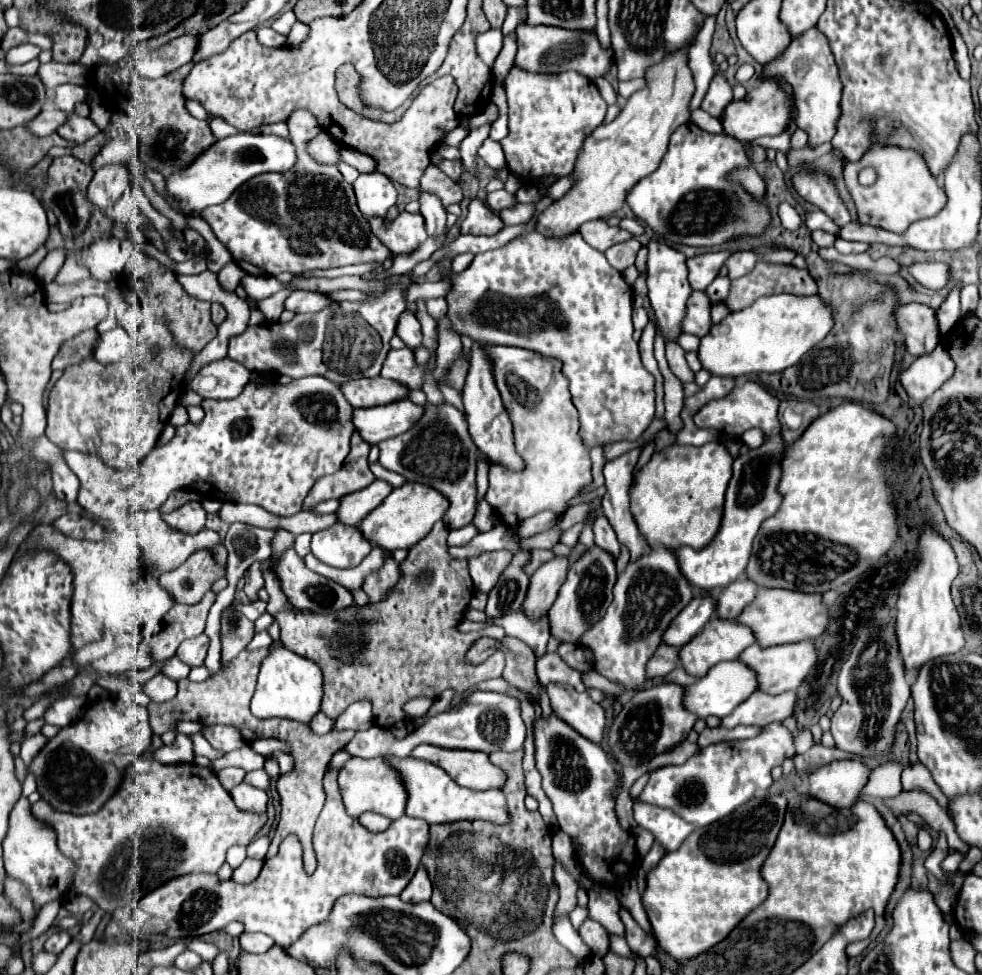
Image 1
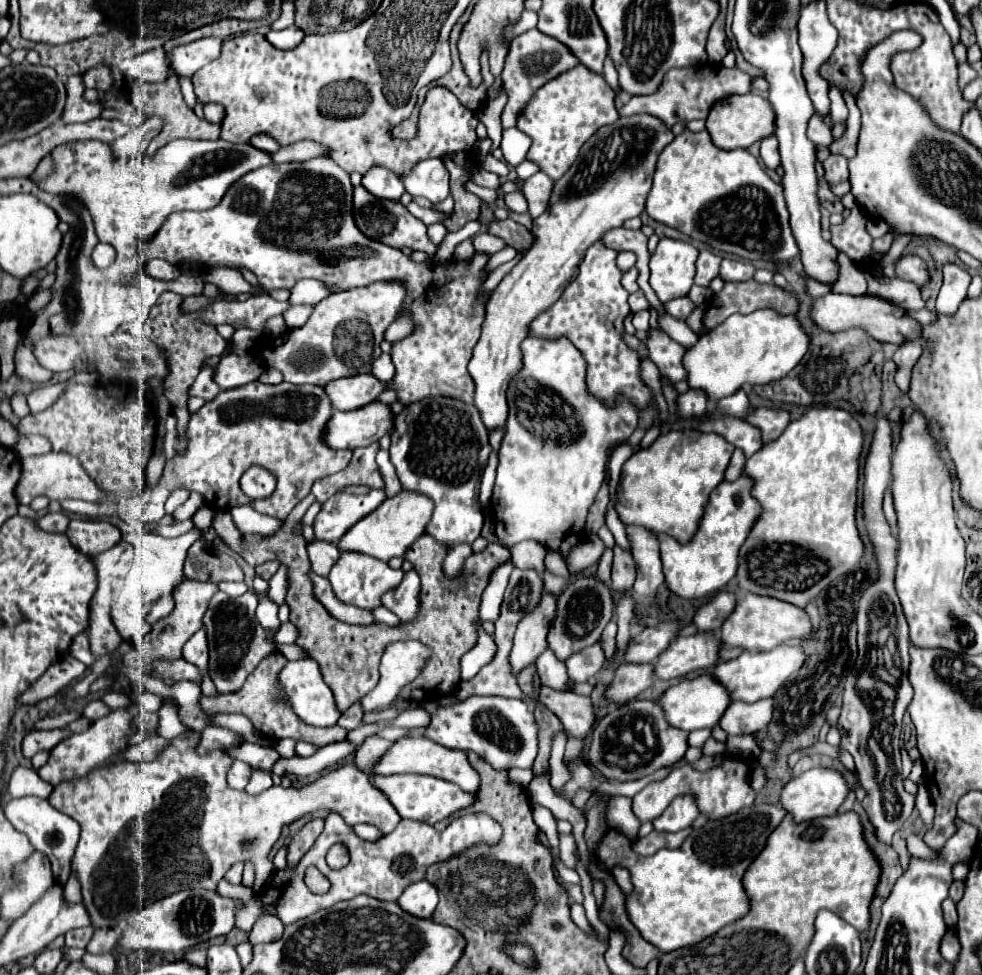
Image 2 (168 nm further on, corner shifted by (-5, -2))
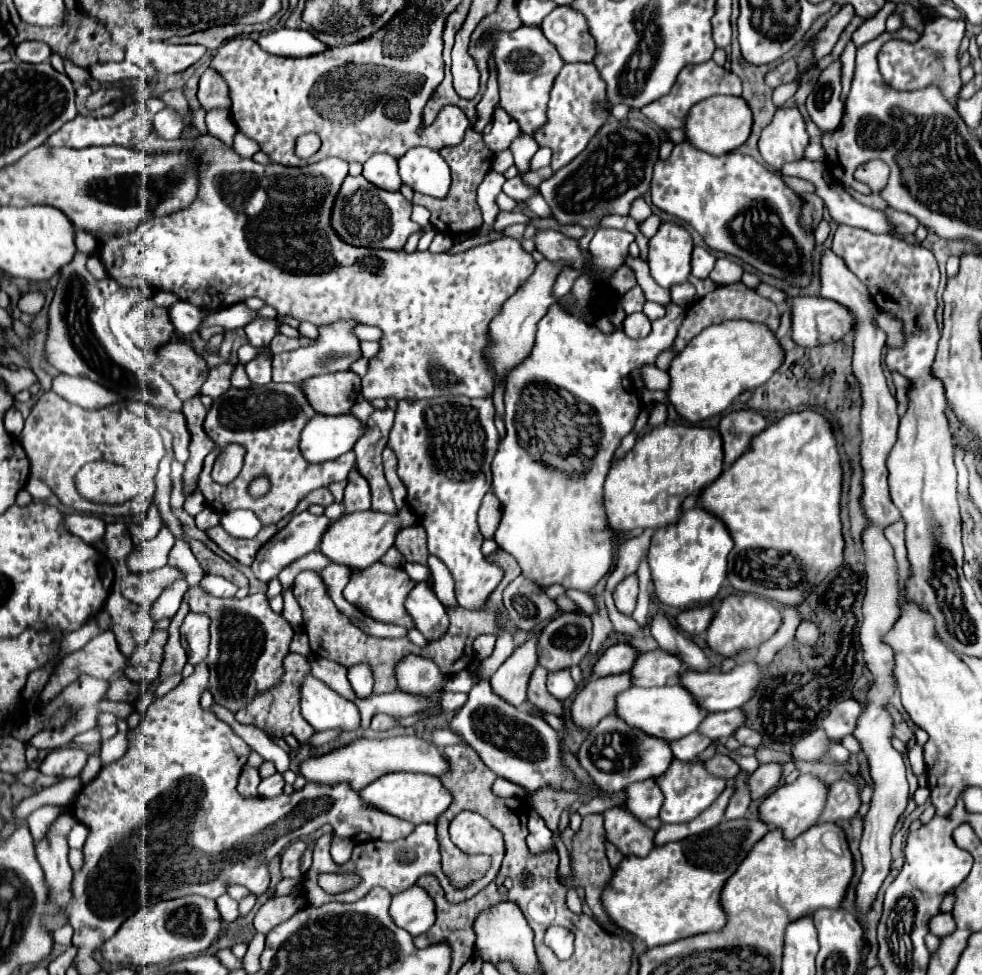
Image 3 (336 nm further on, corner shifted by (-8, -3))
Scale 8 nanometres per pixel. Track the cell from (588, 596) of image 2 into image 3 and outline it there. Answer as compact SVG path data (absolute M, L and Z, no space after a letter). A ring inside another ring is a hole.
M562 612L538 634L538 664L550 672L576 666L588 654L590 638L590 616Z

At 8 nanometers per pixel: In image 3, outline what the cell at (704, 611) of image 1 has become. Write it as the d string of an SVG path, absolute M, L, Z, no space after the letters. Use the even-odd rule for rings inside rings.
M616 644L604 650L604 654L598 658L598 662L592 668L594 676L610 676L610 674L622 674L632 668L632 662L636 658L636 652L630 644Z

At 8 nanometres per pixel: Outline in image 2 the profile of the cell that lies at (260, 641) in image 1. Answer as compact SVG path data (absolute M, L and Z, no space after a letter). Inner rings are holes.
M261 597L261 601L259 601L257 619L259 619L259 623L263 625L263 629L269 635L275 635L279 631L279 627L281 627L281 621L277 619L277 605L271 603L267 597Z

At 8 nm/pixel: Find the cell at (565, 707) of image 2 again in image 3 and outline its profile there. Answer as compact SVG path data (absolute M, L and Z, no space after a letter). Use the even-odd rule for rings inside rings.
M536 666L534 672L530 674L528 680L528 704L544 710L544 712L552 712L556 716L562 714L562 704L552 698L546 690L546 670L542 666Z

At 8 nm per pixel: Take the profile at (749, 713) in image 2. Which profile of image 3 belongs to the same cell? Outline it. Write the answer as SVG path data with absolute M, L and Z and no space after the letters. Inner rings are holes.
M728 710L728 712L716 712L708 714L702 724L698 726L698 732L702 736L708 736L718 742L726 742L740 726L744 724L742 710Z

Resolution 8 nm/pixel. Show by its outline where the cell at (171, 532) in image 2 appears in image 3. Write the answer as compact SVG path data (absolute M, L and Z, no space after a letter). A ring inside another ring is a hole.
M176 540L174 548L168 554L168 566L180 570L190 586L196 586L204 578L204 570L200 568L194 554L188 550L188 544L184 540Z

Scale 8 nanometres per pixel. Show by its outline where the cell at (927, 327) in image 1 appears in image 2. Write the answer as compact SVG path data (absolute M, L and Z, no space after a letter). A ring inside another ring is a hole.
M831 291L825 297L815 299L811 317L815 319L817 325L823 325L823 329L829 329L831 333L845 331L851 327L863 327L873 339L881 343L893 343L893 345L903 345L905 341L919 341L923 329L923 325L917 319L913 319L903 307L877 295L855 297L855 295L839 295Z

